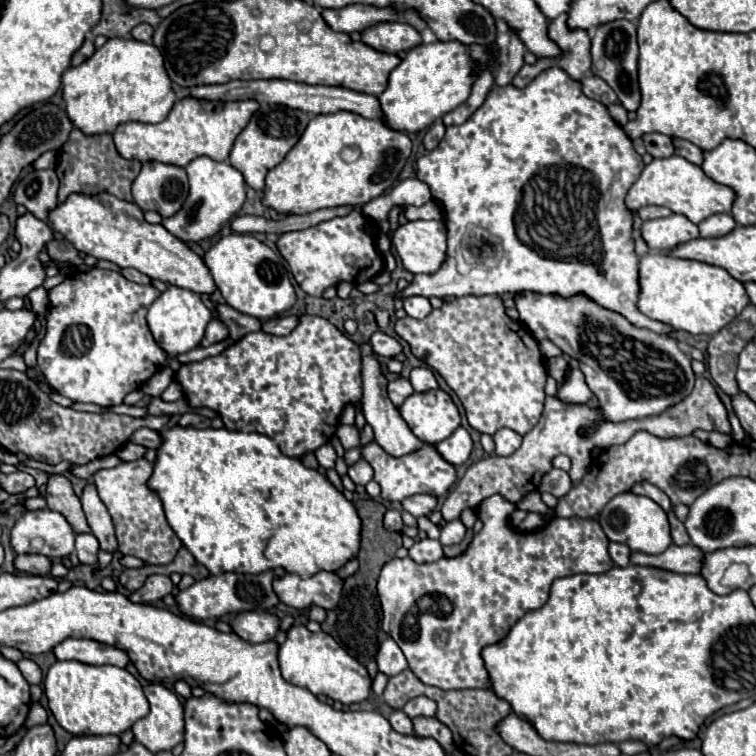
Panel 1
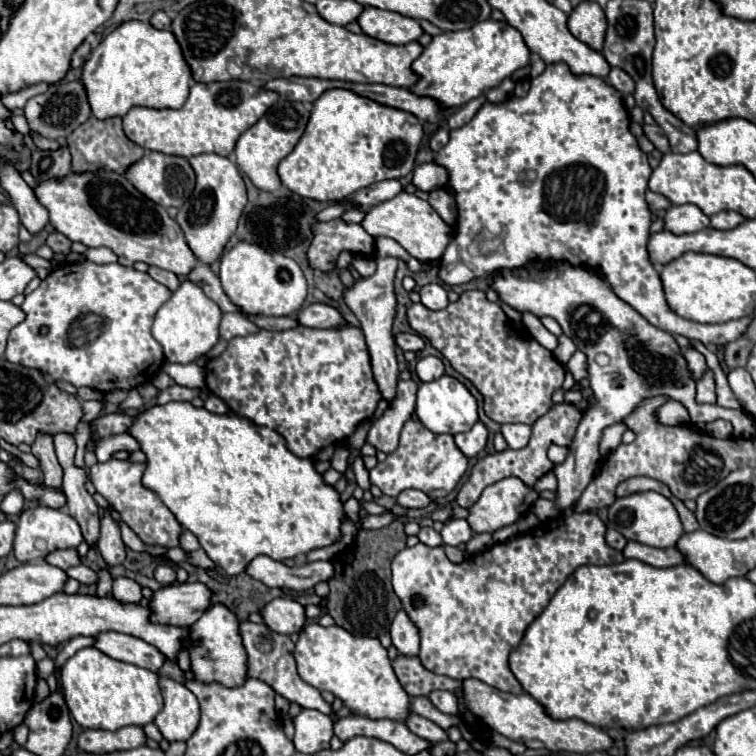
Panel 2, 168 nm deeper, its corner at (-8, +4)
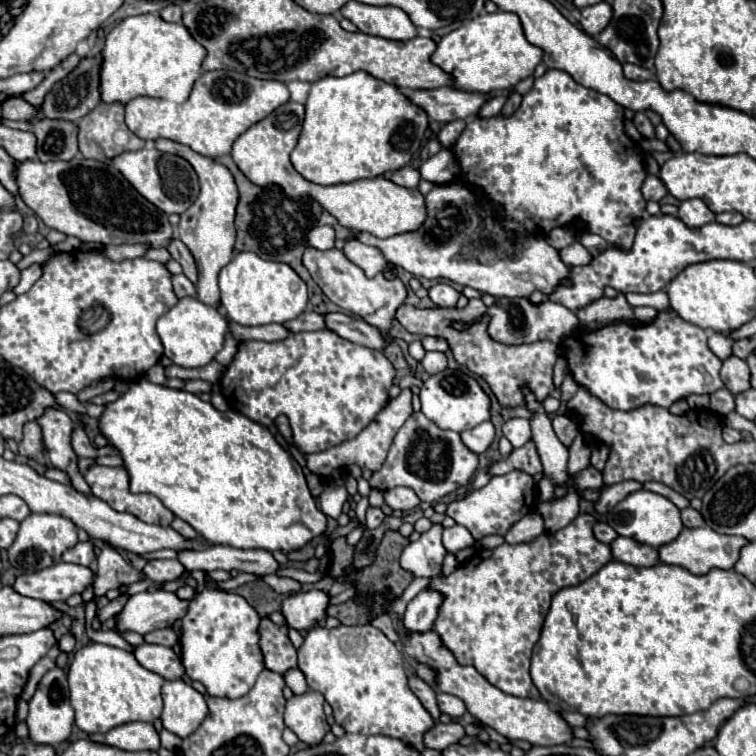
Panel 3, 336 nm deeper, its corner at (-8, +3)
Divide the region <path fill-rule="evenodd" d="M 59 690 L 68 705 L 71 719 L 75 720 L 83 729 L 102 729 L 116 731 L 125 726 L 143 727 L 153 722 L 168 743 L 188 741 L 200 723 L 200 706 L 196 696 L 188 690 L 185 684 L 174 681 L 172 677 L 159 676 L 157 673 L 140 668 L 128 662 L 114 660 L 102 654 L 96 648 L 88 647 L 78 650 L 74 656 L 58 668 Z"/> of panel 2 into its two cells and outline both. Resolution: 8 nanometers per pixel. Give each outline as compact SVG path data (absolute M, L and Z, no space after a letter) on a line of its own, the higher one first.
M96 648L78 650L58 668L59 690L68 705L71 719L83 729L116 731L125 726L143 727L162 711L159 675L128 662L114 660Z
M160 676L162 711L153 720L168 743L188 741L200 723L200 706L185 684Z

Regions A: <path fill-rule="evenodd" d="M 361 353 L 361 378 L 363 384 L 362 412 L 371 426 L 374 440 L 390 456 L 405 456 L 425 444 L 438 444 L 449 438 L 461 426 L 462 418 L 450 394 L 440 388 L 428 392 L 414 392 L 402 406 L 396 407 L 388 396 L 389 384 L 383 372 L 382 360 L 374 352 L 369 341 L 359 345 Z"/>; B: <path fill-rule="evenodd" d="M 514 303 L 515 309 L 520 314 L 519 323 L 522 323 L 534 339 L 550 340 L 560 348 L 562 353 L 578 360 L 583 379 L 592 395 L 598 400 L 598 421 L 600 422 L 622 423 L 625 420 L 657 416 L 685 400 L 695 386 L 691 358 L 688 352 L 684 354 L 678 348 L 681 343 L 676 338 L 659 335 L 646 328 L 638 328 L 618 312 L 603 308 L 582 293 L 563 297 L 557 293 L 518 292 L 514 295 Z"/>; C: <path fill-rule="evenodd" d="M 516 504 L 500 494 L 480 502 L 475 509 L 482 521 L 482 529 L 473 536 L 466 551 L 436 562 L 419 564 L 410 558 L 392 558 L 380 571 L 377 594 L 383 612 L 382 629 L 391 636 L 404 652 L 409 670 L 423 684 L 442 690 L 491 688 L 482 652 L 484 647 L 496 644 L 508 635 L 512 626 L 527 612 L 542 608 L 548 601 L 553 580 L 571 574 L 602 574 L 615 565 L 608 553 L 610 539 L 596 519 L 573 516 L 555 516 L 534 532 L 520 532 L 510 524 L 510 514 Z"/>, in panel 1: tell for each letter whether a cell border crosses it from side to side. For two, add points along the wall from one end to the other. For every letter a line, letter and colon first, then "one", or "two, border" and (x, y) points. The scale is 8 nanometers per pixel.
A: two, border (399, 407), (399, 414), (411, 432), (422, 443)
B: one
C: one

